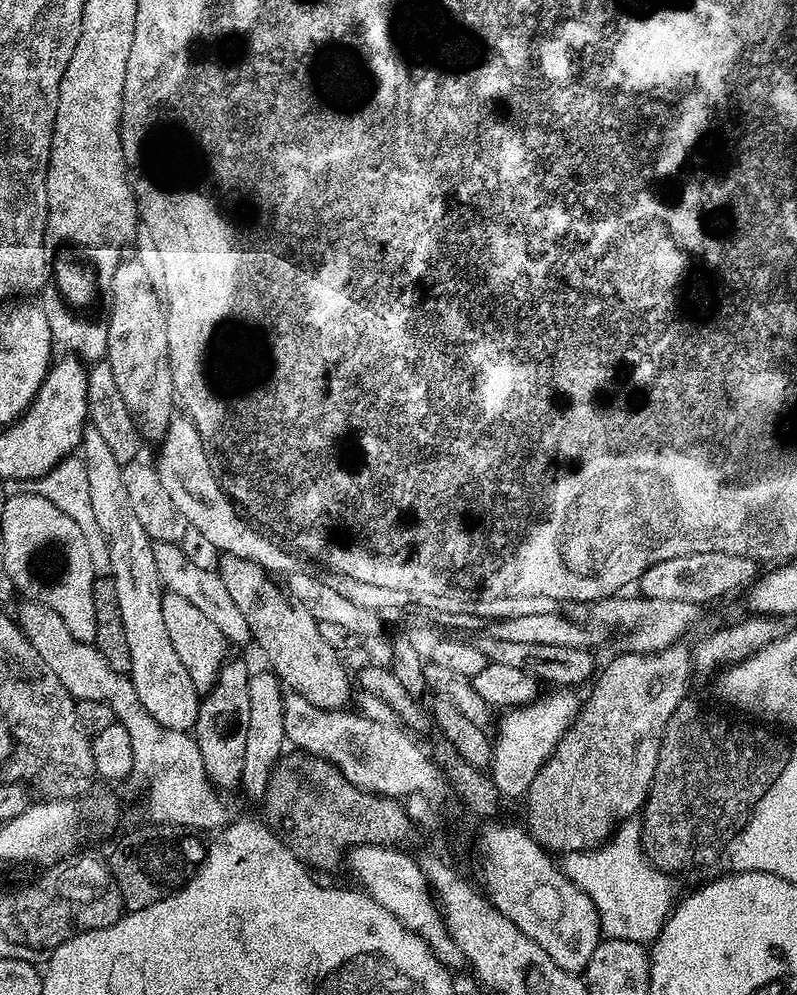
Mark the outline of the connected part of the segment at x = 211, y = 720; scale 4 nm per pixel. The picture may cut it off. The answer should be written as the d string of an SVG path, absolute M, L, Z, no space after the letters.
M229 658L209 692L203 693L198 718L194 729L194 739L202 754L202 766L213 788L239 789L242 770L245 765L246 738L250 721L250 669L244 660Z

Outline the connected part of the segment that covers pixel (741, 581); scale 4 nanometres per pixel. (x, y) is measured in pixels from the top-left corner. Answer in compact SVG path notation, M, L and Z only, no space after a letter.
M707 552L706 554L682 554L678 558L666 558L658 566L650 566L638 581L639 595L647 600L660 598L670 602L690 602L697 606L720 600L731 592L747 589L757 579L757 561L742 558L738 554Z

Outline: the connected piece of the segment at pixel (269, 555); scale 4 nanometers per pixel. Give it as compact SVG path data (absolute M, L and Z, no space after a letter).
M173 419L159 448L160 457L155 457L154 460L158 478L162 478L162 486L166 486L170 499L180 511L181 521L187 527L199 530L210 542L214 542L214 546L218 546L218 550L225 556L249 560L273 574L297 571L297 557L283 543L277 542L271 535L249 523L238 511L232 497L225 492L220 477L216 475L216 469L204 448L200 431L194 427L191 420Z

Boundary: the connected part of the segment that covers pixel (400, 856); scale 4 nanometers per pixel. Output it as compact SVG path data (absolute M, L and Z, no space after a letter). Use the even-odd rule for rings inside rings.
M357 844L346 856L346 868L356 875L361 889L374 898L394 918L398 918L410 931L418 934L430 946L430 950L444 963L449 970L456 970L465 963L462 950L454 942L448 928L444 925L444 918L433 893L428 887L417 859L400 852L399 847L385 846L383 844ZM460 964L460 965L459 965Z

